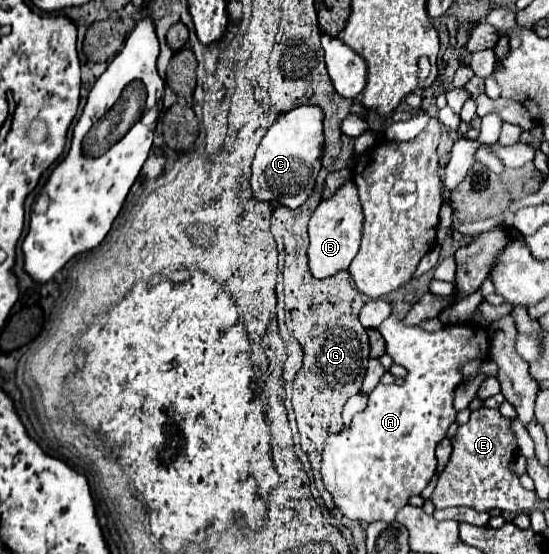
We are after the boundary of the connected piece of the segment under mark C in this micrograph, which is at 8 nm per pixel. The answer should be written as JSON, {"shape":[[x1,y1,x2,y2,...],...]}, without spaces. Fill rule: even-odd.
{"shape":[[300,106,278,116,278,120,268,128,264,140,256,150,252,162,252,192,256,200,266,200,284,204,288,208,298,208,312,194,316,178,322,168,324,150,324,110,318,106]]}

